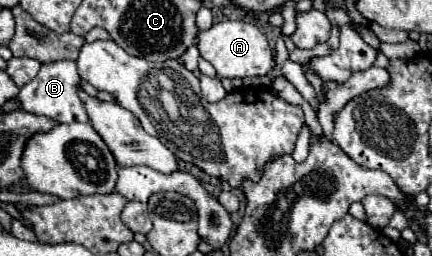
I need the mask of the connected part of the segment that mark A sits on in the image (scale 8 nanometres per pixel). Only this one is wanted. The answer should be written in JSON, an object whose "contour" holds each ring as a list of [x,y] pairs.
{"contour":[[[221,21],[213,23],[211,29],[197,35],[197,47],[205,61],[209,61],[217,75],[223,77],[261,77],[267,75],[275,61],[267,37],[247,21]]]}

